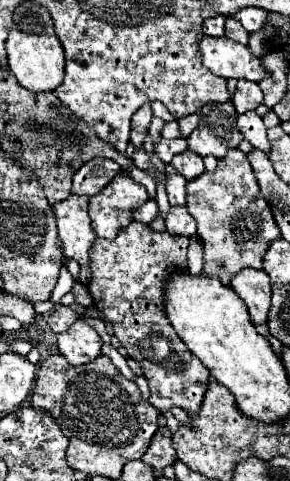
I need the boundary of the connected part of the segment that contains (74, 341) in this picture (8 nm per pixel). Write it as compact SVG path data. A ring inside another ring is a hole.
M77 320L69 330L57 334L57 346L73 366L87 364L101 354L101 338L85 320Z

